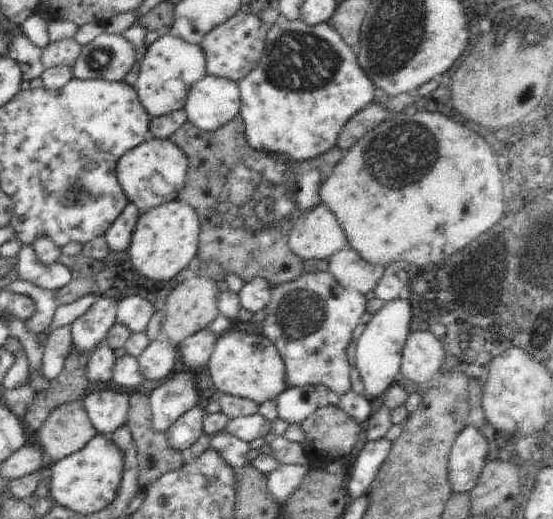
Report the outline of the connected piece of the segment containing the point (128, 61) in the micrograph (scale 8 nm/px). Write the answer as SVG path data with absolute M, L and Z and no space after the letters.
M99 34L81 48L73 68L74 78L123 81L134 70L135 56L133 44L122 35Z

